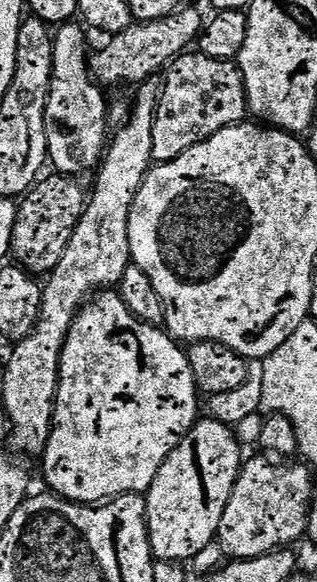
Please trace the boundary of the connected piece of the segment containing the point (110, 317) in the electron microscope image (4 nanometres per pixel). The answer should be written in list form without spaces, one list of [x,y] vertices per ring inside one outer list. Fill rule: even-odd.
[[[97,293],[91,301],[80,307],[80,313],[76,315],[60,353],[60,379],[56,389],[56,411],[52,417],[50,440],[42,451],[44,478],[48,481],[47,489],[61,498],[67,498],[69,502],[81,504],[103,504],[111,499],[120,498],[123,494],[147,495],[148,489],[154,484],[154,480],[158,476],[162,464],[170,456],[170,452],[174,448],[178,448],[180,441],[196,425],[198,421],[196,413],[200,410],[200,401],[202,398],[196,389],[194,372],[190,372],[188,355],[182,349],[181,343],[161,327],[139,322],[130,312],[130,308],[126,308],[119,293]]]

